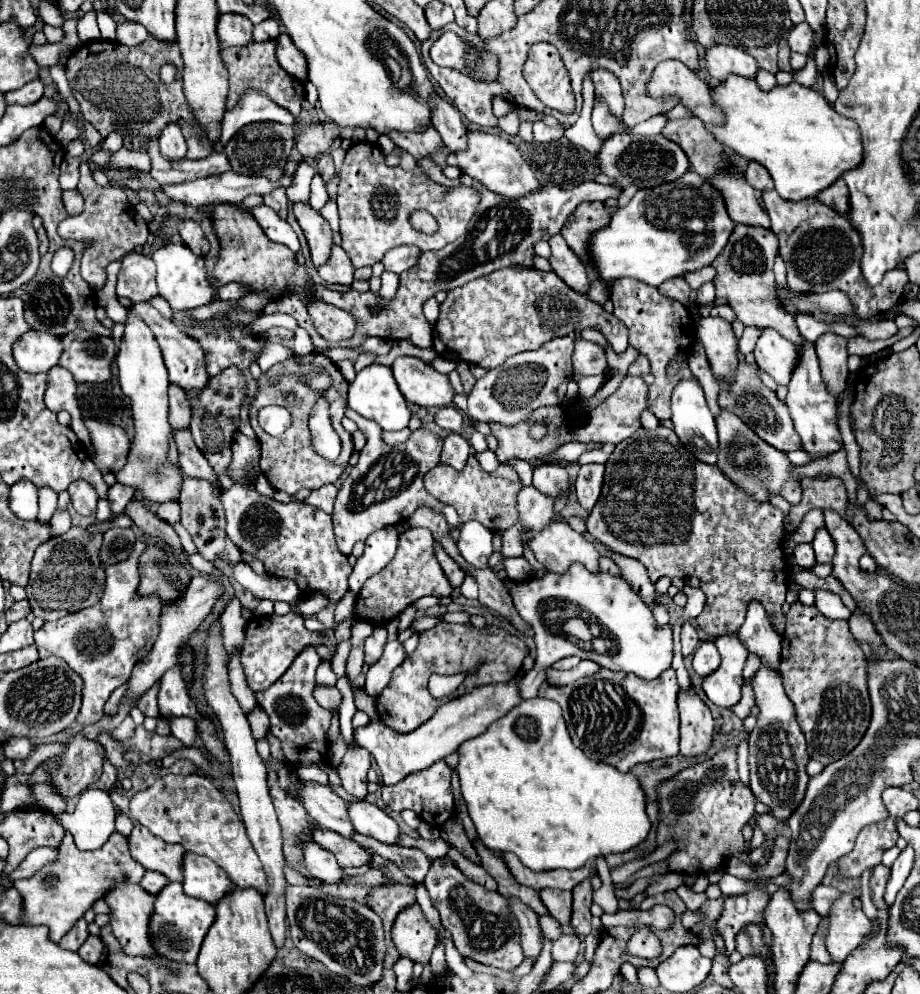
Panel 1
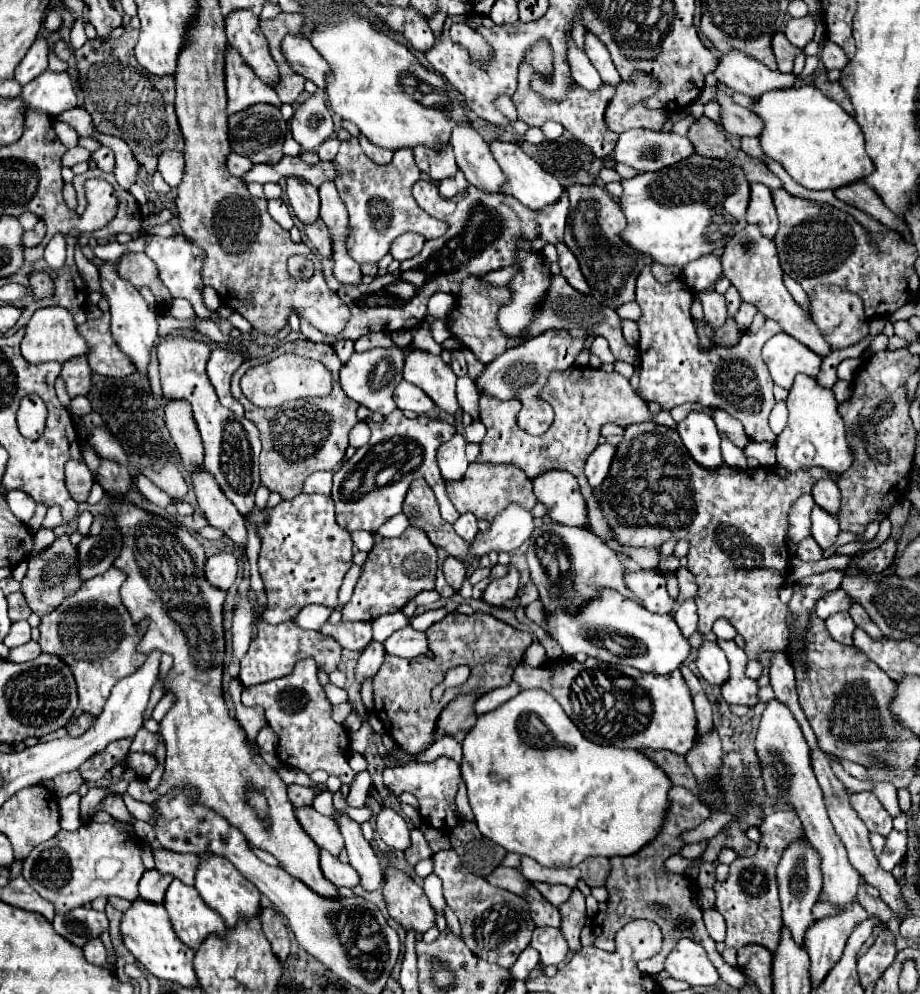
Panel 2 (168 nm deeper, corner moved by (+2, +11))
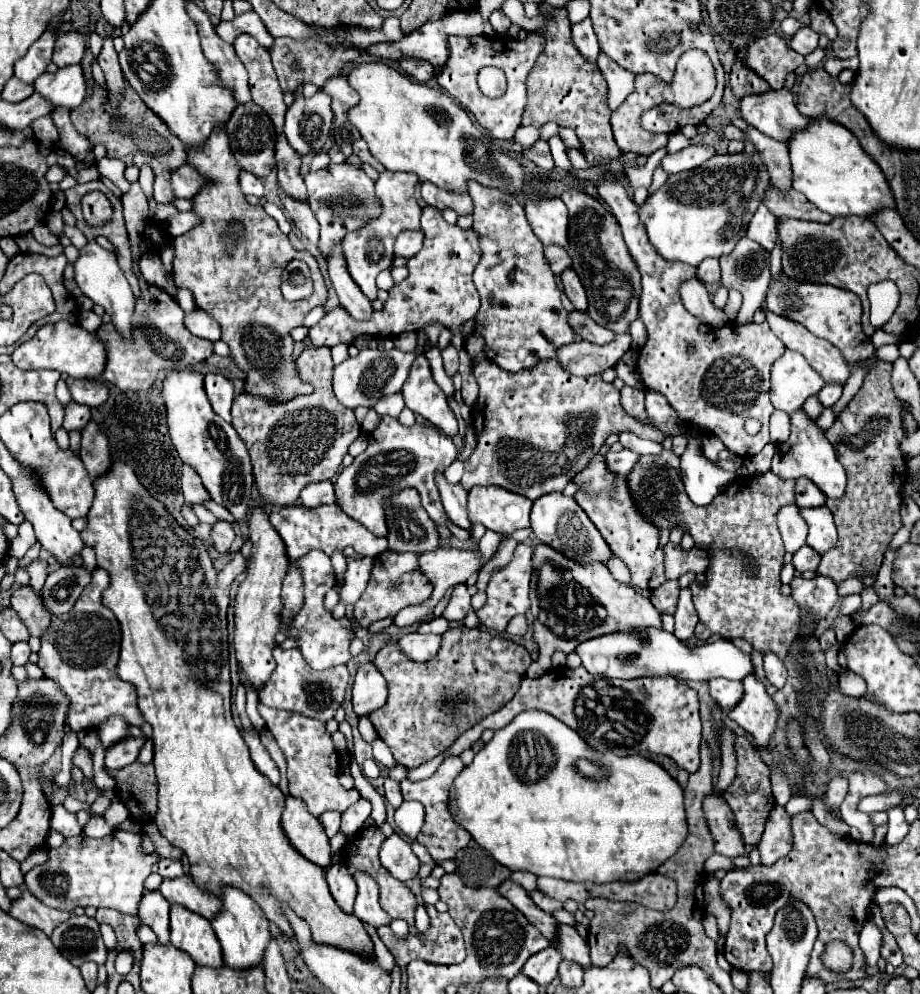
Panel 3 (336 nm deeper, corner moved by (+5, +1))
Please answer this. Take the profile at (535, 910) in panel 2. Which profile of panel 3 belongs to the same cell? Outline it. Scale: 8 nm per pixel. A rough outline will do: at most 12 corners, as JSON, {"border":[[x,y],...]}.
{"border":[[559,925],[563,959],[591,967],[587,941],[569,925]]}

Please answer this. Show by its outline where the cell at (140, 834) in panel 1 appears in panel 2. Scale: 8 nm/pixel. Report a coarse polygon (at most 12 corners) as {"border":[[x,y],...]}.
{"border":[[154,849],[158,871],[194,885],[198,855]]}

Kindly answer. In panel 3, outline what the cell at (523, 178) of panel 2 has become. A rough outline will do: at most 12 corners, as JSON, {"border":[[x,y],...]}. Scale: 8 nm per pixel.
{"border":[[559,197],[527,199],[527,221],[543,245],[567,249],[569,213]]}

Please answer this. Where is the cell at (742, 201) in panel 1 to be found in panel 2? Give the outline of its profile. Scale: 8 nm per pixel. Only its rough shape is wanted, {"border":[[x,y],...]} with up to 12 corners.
{"border":[[750,183],[748,223],[758,223],[766,237],[774,237],[778,217],[770,189]]}

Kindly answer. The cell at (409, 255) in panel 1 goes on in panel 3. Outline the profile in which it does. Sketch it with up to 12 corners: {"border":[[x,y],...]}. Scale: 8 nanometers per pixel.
{"border":[[403,231],[397,257],[411,257],[423,245],[423,231]]}

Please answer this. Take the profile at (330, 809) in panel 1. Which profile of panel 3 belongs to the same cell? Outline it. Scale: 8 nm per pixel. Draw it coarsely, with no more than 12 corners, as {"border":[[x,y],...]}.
{"border":[[355,875],[359,895],[353,915],[375,929],[391,917],[379,905],[377,883]]}

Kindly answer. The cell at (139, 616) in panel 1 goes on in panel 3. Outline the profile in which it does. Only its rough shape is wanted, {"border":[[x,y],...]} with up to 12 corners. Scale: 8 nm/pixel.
{"border":[[95,569],[51,617],[37,665],[69,697],[73,731],[143,723],[117,677],[121,627]]}

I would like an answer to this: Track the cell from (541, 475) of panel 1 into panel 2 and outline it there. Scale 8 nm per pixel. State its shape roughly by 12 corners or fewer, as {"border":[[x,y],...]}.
{"border":[[552,469],[534,481],[548,515],[584,527],[586,503],[574,475]]}

